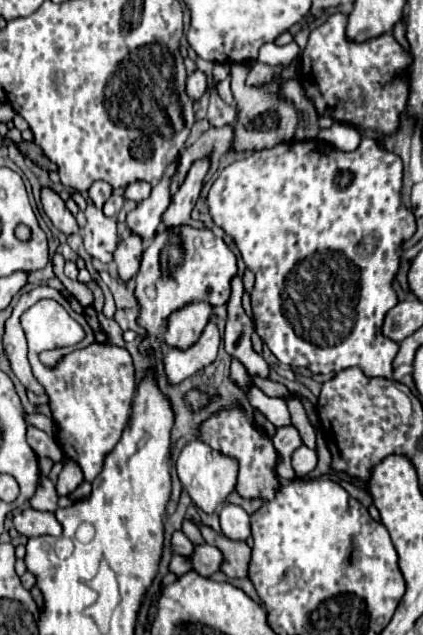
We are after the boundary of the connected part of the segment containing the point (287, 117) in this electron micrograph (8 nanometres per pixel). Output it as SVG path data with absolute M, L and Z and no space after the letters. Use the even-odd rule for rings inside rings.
M297 61L291 67L283 69L275 83L267 87L249 87L245 85L243 69L237 69L237 65L231 67L231 89L233 89L233 97L237 97L237 121L233 125L233 141L231 141L233 151L237 153L261 151L293 139L293 133L297 127L297 111L293 105L277 97L277 89L281 81L297 77L295 71L297 71Z

